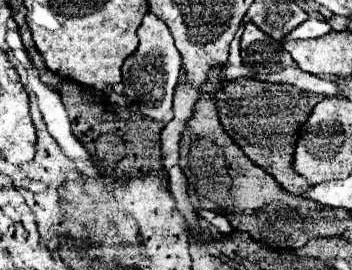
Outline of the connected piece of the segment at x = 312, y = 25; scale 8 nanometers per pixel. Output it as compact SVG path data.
M306 19L294 31L290 31L284 39L316 39L330 33L330 25L324 19Z

